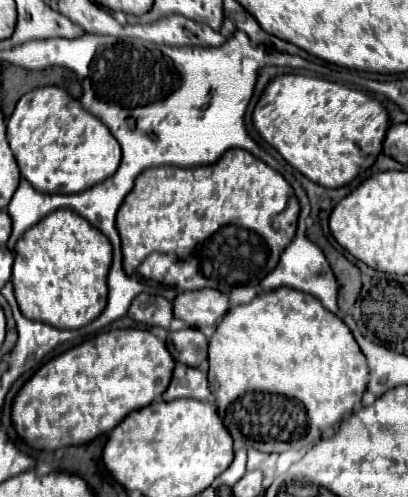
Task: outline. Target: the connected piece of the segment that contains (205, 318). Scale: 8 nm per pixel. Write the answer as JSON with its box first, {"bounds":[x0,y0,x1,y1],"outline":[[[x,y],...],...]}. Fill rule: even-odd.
{"bounds":[174,289,230,338],"outline":[[[198,289],[198,291],[184,291],[174,299],[174,315],[184,319],[190,327],[202,331],[210,338],[216,326],[230,311],[228,295],[216,289]]]}

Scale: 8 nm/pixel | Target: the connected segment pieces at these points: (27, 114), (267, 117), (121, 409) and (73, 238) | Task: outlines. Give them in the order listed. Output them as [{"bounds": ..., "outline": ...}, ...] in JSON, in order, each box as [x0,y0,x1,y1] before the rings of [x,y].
[{"bounds":[8,87,122,193],"outline":[[[38,87],[30,93],[26,93],[12,117],[8,119],[8,143],[14,151],[14,157],[18,161],[20,173],[24,179],[28,179],[34,189],[44,193],[80,193],[86,191],[108,177],[112,177],[118,171],[118,165],[122,161],[122,149],[110,129],[96,119],[92,113],[84,111],[80,101],[76,101],[66,89],[62,87]]]},{"bounds":[252,75,390,189],"outline":[[[280,75],[272,79],[256,103],[252,119],[262,139],[294,169],[330,189],[350,185],[376,163],[390,127],[388,111],[378,99],[338,83],[304,75]]]},{"bounds":[12,329,174,449],"outline":[[[150,329],[106,331],[42,365],[16,395],[12,421],[36,449],[88,443],[112,431],[128,413],[160,399],[172,381],[174,367],[166,341]]]},{"bounds":[12,209,112,329],"outline":[[[58,209],[46,215],[38,225],[28,229],[14,249],[14,269],[12,283],[18,305],[24,317],[32,321],[50,323],[58,329],[80,329],[92,323],[106,307],[108,301],[108,271],[112,265],[112,245],[110,241],[98,233],[84,217],[70,209]]]}]

